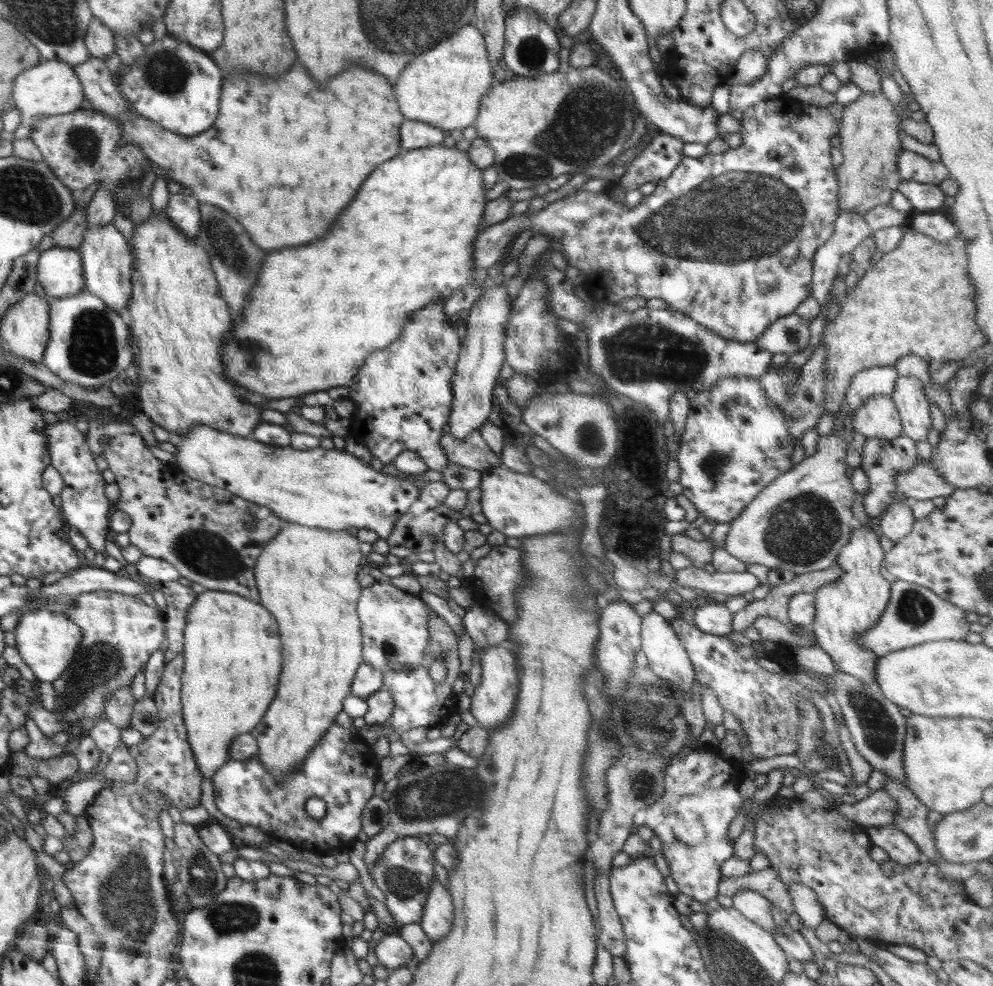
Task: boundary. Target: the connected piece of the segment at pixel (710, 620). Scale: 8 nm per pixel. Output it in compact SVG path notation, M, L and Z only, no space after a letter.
M708 603L696 608L692 614L694 626L705 634L732 633L733 613L723 603Z

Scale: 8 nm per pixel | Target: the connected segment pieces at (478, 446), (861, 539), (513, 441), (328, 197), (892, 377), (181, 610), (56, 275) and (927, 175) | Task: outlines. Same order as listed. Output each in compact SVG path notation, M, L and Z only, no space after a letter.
M446 424L440 438L440 448L444 451L447 460L480 472L492 465L501 464L500 457L482 438L480 427L476 428L468 438L464 438L464 442L460 442L450 434Z
M857 523L850 533L850 540L835 560L844 573L815 591L815 620L812 626L817 637L817 645L830 657L836 669L862 680L869 686L875 686L875 662L878 657L858 647L857 635L863 634L880 619L891 595L891 584L882 576L884 551L880 547L880 533L877 526L869 528Z
M499 379L494 387L492 412L488 421L502 429L504 443L522 449L532 445L532 432L521 420L522 408L509 396L506 381Z
M91 57L74 67L83 83L84 98L90 101L94 109L120 121L125 143L138 143L148 159L155 162L172 181L190 189L199 203L220 206L236 218L252 240L264 250L300 246L322 238L342 208L356 196L368 174L376 168L376 162L380 166L401 153L399 130L405 118L398 108L393 86L378 72L364 70L360 66L348 66L336 74L334 82L330 82L332 88L322 88L300 64L294 64L292 70L278 80L264 80L260 76L224 77L216 120L203 133L192 137L173 133L137 115L119 90L116 77L106 67L105 59Z
M878 366L863 370L852 377L846 389L845 405L850 412L856 412L862 403L872 395L891 395L899 374L893 366Z
M177 580L163 582L161 586L166 601L166 607L161 611L165 638L164 659L170 663L176 656L183 655L186 615L198 594Z
M45 245L37 262L37 280L48 298L82 292L86 286L82 255L77 248Z
M910 150L902 152L897 159L898 172L903 180L939 186L949 179L948 170L941 162L932 162L923 155Z

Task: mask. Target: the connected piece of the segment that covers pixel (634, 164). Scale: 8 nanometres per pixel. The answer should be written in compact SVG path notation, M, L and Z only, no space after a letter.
M658 132L639 156L631 162L626 174L616 181L622 185L625 194L646 183L657 185L678 167L684 156L683 147L684 143L678 138Z

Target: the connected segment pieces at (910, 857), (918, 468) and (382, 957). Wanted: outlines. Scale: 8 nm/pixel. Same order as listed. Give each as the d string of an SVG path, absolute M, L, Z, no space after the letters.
M867 827L866 831L873 844L883 848L897 863L911 865L918 860L924 860L918 845L898 827Z
M918 460L918 463L904 473L896 474L894 484L904 497L911 501L931 500L935 496L945 498L953 493L954 486L948 484L932 466L929 461Z
M398 933L386 935L376 944L376 958L380 965L389 970L405 966L414 955L412 946Z

